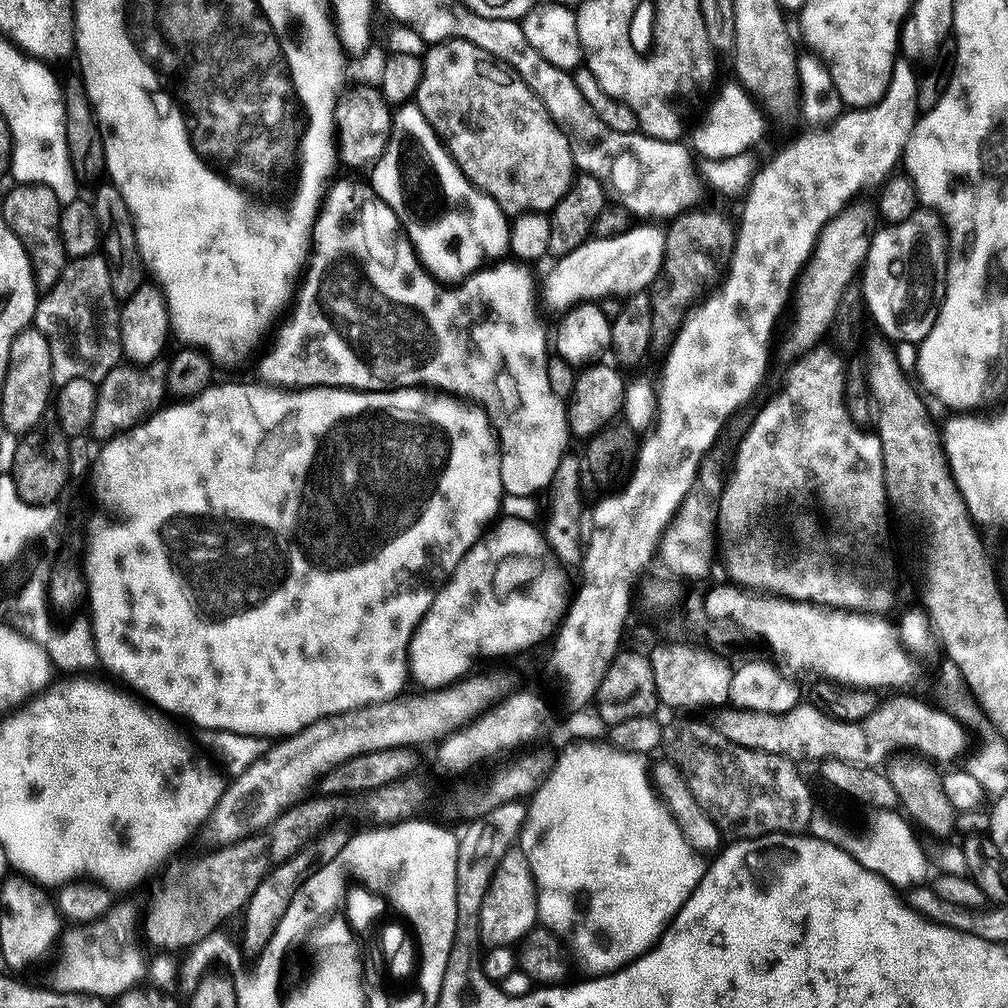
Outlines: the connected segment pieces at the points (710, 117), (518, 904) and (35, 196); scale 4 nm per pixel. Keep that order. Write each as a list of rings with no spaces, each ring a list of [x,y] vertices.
[[[738,82],[724,84],[716,97],[713,95],[703,109],[704,117],[696,129],[693,127],[692,144],[690,148],[697,157],[705,156],[705,161],[725,160],[730,156],[748,152],[764,136],[766,116],[759,104],[748,95],[748,92]]]
[[[519,850],[507,852],[494,870],[494,878],[484,895],[480,911],[480,938],[488,946],[512,946],[524,939],[538,924],[538,885],[532,876],[528,859]]]
[[[16,184],[4,196],[2,218],[22,242],[32,263],[32,275],[36,278],[37,289],[40,290],[52,288],[54,282],[58,282],[65,264],[70,259],[64,251],[64,243],[60,237],[61,207],[54,190],[41,184]]]

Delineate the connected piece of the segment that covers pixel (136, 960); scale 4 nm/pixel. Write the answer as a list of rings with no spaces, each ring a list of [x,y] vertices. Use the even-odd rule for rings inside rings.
[[[112,906],[97,920],[68,927],[59,937],[60,953],[52,964],[51,987],[55,991],[85,992],[91,996],[115,998],[137,987],[145,979],[146,956],[144,958],[139,946],[132,941],[132,931],[138,928],[138,916],[136,920],[134,909]]]

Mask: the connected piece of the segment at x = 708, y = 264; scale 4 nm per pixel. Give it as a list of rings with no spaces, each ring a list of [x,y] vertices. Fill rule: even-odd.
[[[696,211],[682,213],[663,229],[664,261],[660,267],[660,275],[652,283],[650,295],[654,329],[658,330],[659,335],[661,332],[665,338],[676,335],[685,316],[697,303],[696,296],[705,295],[704,287],[711,282],[712,275],[716,272],[716,263],[732,255],[733,223],[731,225],[727,218],[718,212]]]

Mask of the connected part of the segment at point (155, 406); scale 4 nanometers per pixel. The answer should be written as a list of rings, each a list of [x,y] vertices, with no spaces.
[[[157,362],[143,366],[117,366],[114,370],[110,370],[110,374],[106,374],[106,378],[99,381],[96,390],[91,435],[96,435],[97,441],[100,442],[110,440],[121,432],[131,432],[153,412],[159,412],[166,400],[164,375],[167,369],[167,363]]]

